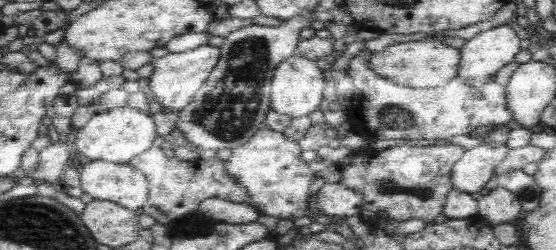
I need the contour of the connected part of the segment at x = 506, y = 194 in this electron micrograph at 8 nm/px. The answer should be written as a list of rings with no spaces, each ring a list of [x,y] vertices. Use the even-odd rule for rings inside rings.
[[[497,186],[494,189],[482,191],[482,196],[477,200],[477,204],[478,216],[492,225],[500,224],[500,222],[510,223],[517,218],[521,212],[520,202],[516,198],[516,195],[503,186]]]

